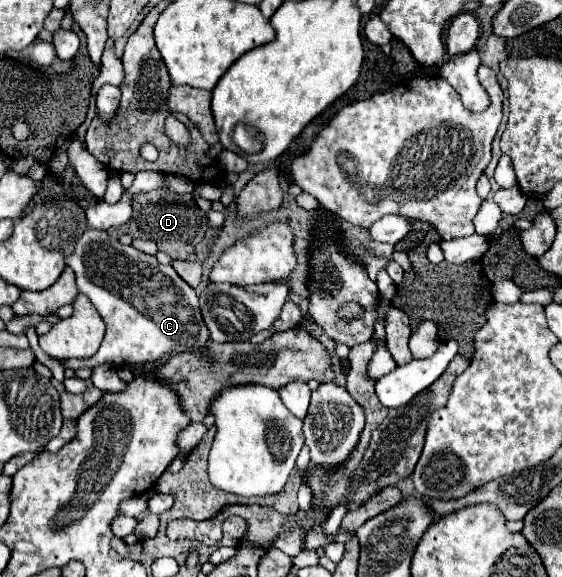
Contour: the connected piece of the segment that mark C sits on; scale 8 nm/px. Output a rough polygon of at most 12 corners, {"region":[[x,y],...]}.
{"region":[[105,230],[71,256],[107,330],[65,368],[207,350],[197,292]]}

